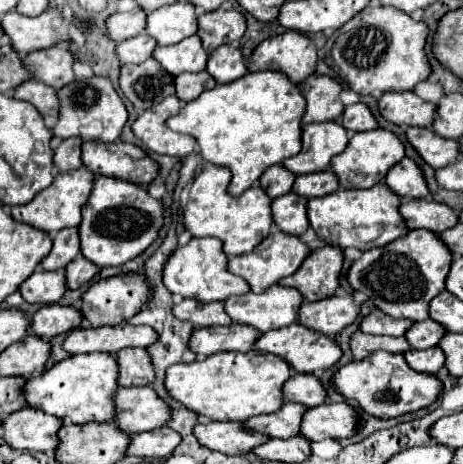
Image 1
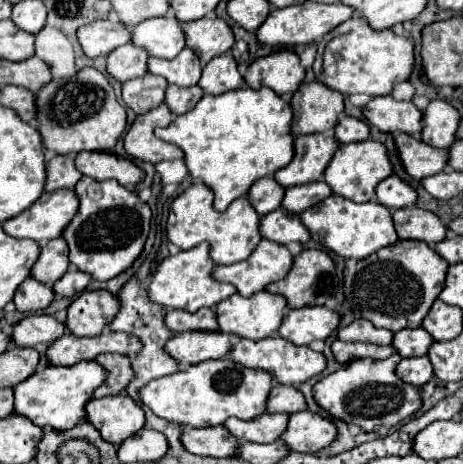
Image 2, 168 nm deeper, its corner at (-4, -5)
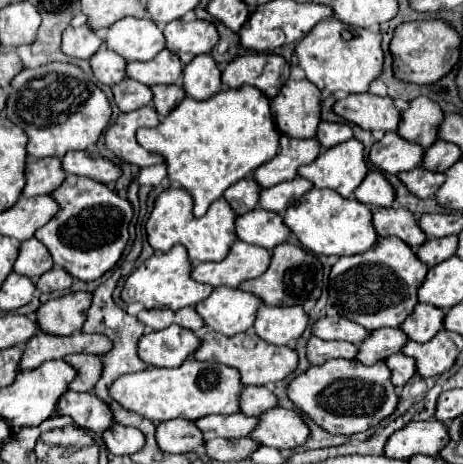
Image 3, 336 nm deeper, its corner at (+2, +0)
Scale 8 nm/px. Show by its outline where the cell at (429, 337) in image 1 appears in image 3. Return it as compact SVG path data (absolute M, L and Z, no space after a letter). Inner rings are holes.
M381 328L373 330L365 342L357 346L357 362L371 366L373 362L385 360L391 354L397 354L401 346L407 342L407 336L401 332L401 328Z

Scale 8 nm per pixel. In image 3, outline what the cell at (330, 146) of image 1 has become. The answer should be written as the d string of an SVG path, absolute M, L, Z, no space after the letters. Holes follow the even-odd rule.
M281 136L277 156L261 164L253 172L253 180L261 188L271 188L283 180L293 180L297 176L297 168L313 162L319 156L319 150L321 146L315 138L299 140L291 136Z

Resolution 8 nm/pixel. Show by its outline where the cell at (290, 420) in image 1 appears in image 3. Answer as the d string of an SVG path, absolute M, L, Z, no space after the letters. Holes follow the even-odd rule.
M229 414L229 416L205 416L195 420L195 426L205 436L221 436L221 438L243 438L257 426L257 418L245 414Z

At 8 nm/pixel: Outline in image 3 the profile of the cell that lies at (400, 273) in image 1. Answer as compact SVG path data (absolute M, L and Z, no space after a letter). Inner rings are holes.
M379 238L375 246L363 254L341 256L329 274L329 300L333 308L361 324L367 330L383 326L401 326L417 304L417 288L425 280L427 266L419 262L415 252L397 238Z

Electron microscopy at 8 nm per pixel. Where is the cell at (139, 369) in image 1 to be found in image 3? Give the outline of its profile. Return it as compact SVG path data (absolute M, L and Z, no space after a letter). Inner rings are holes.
M69 354L63 360L77 370L77 376L69 382L69 390L93 392L93 386L101 376L101 358L93 354Z

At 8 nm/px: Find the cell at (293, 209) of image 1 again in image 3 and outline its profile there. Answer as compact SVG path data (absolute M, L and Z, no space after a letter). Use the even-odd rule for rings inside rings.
M255 208L235 218L235 234L247 244L273 250L277 244L283 244L291 232L277 212Z

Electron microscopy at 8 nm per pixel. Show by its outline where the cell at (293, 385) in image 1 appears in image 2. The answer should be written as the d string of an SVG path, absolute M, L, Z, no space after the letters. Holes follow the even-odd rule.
M279 383L273 385L267 401L267 413L297 413L305 409L305 397L297 387L283 387Z

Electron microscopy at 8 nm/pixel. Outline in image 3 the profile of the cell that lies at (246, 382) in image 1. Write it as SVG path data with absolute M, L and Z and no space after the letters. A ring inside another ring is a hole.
M185 360L177 368L147 368L141 372L125 374L109 386L109 396L125 410L137 412L151 422L167 422L173 418L197 420L209 414L235 414L239 412L239 392L243 384L235 368L217 366L211 362Z

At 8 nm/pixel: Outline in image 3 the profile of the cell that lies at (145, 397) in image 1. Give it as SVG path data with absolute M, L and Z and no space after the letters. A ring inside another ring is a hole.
M65 392L57 402L57 416L71 416L79 428L91 432L105 432L113 424L111 410L105 402L95 398L93 394L79 394L79 392Z

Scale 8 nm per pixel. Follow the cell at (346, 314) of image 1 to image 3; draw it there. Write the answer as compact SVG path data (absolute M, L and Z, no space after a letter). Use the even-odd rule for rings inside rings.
M259 306L253 330L269 344L285 346L307 328L307 312L301 306Z

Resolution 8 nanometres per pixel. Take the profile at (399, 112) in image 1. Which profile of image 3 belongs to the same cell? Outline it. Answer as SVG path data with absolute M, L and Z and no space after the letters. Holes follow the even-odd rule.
M349 94L343 100L333 104L333 112L347 122L363 128L363 130L383 130L395 132L399 124L399 110L393 106L389 96L373 96L365 94Z

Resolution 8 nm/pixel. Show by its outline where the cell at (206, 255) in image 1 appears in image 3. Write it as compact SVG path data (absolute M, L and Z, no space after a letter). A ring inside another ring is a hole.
M173 246L167 254L153 254L129 274L121 290L121 300L125 304L141 302L145 308L181 310L185 306L195 306L197 302L205 300L205 296L209 296L211 290L211 286L199 284L191 278L191 262L187 258L187 250L183 246Z

